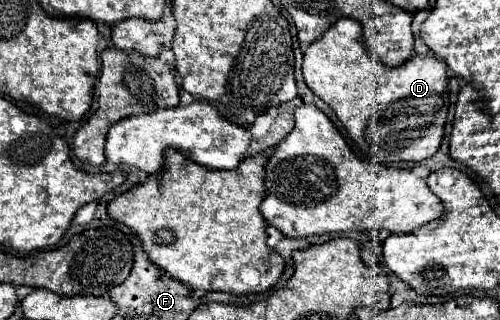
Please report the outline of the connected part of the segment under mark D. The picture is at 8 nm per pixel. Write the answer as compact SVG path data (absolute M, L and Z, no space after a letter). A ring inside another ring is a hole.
M354 18L336 20L314 44L304 50L302 74L306 86L322 98L348 130L358 148L378 162L420 162L438 152L450 108L448 66L440 56L410 56L400 66L384 66L362 36L362 24Z

